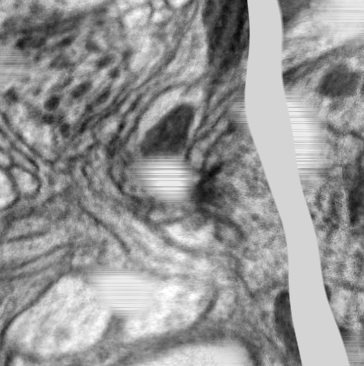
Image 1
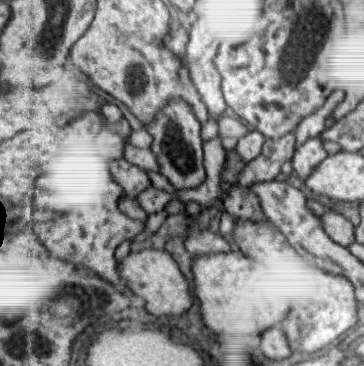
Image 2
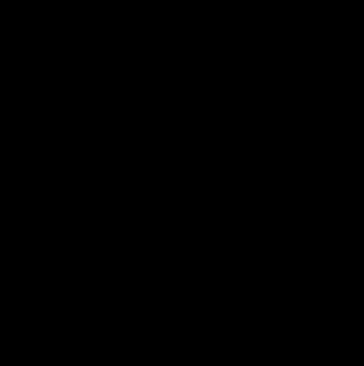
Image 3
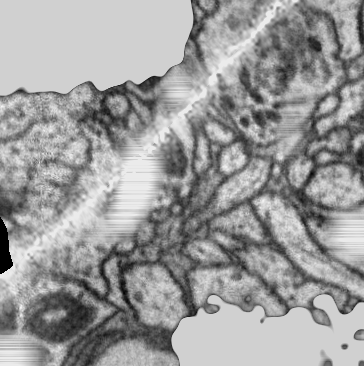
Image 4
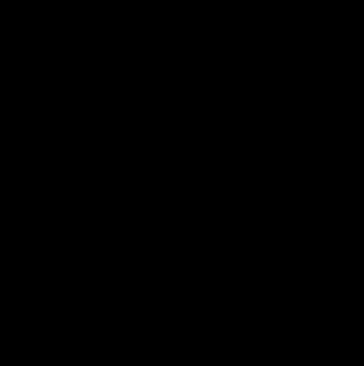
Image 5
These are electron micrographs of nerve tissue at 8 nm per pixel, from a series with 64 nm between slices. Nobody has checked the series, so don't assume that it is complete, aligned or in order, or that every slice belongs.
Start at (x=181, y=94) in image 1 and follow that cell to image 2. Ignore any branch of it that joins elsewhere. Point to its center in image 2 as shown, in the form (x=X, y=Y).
(x=176, y=136)

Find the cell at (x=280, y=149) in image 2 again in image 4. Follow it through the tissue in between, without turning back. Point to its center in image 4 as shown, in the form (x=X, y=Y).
(x=241, y=187)

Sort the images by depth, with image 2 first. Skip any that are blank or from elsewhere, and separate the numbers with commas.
2, 4, 1

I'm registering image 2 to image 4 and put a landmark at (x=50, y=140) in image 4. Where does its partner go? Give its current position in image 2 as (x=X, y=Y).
(x=40, y=148)

